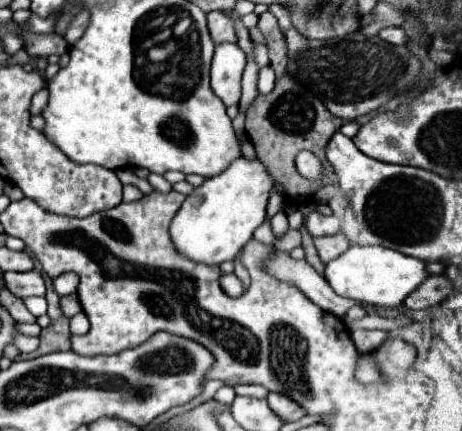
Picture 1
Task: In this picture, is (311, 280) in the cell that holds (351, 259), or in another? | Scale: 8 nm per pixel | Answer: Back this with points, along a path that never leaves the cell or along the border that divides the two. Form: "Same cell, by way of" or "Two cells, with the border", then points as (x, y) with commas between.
Two cells, with the border (324, 274), (327, 283), (329, 283), (337, 295), (369, 304), (373, 309)

